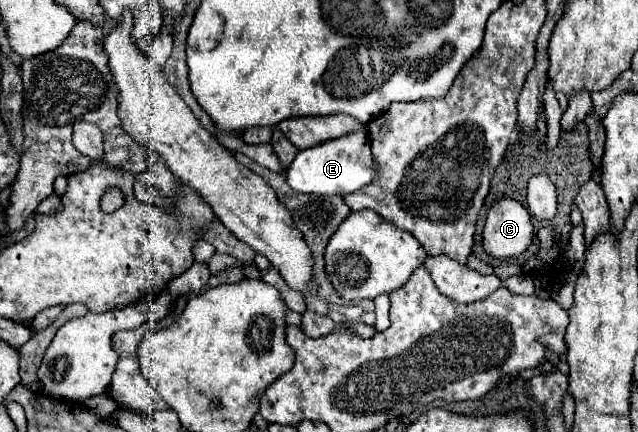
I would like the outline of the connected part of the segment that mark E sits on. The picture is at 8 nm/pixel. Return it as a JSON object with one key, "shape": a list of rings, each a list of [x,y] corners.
{"shape":[[[366,125],[348,137],[338,137],[336,141],[324,141],[324,145],[314,145],[298,151],[296,159],[286,171],[288,185],[300,193],[314,195],[346,195],[370,185],[376,177],[376,163],[370,151],[370,141]]]}

